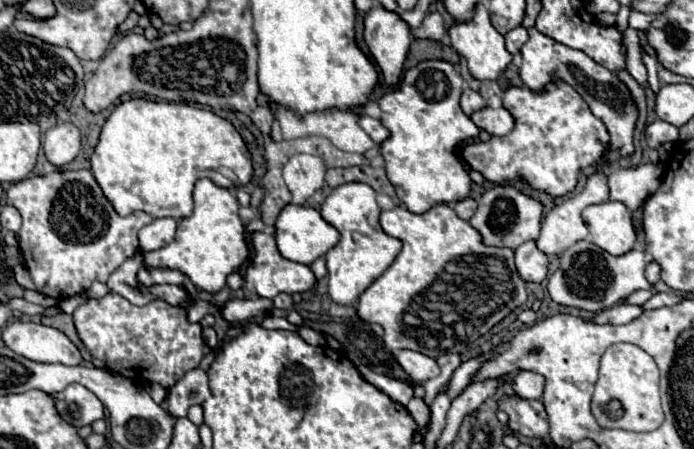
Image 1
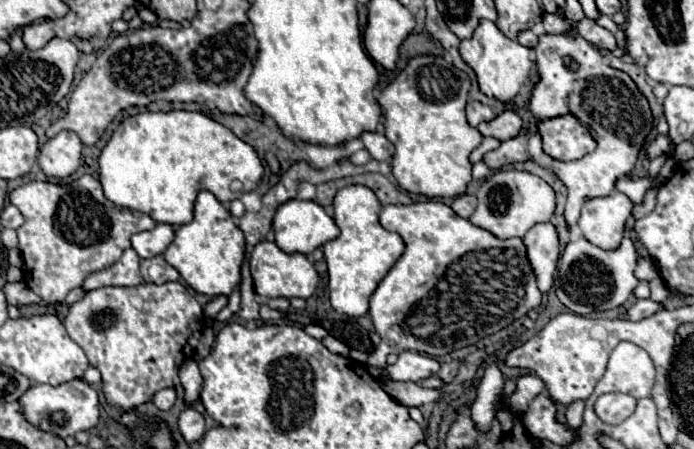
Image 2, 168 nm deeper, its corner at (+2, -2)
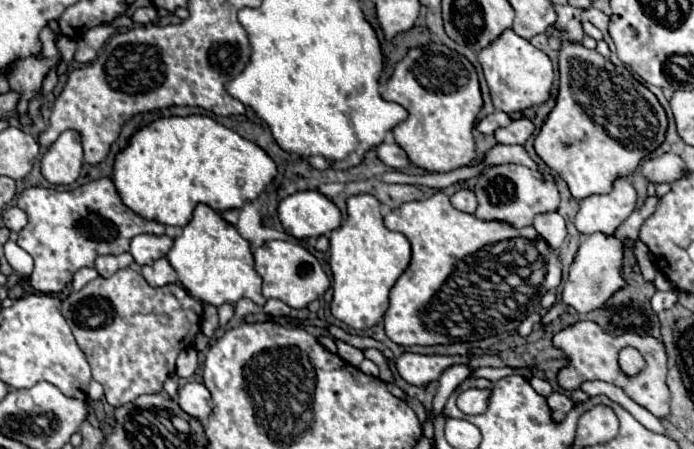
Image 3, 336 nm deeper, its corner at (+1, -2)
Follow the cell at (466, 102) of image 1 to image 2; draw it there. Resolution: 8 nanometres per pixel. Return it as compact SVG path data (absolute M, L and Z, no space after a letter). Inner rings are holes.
M477 101L467 103L467 121L469 121L471 127L477 127L479 123L483 123L483 121L491 121L491 119L495 119L495 117L497 117L497 115L495 115L493 109L487 107L487 105L477 103Z

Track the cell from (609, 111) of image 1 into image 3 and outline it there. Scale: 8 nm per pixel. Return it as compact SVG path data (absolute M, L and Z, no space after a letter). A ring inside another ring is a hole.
M560 41L558 69L560 85L556 105L534 137L534 149L568 183L576 201L596 193L610 193L618 177L628 177L664 141L666 113L654 93L634 79L624 65L612 65L596 49L586 49L582 43ZM606 129L612 129L612 137ZM622 143L630 143L630 147ZM636 145L646 145L646 151Z

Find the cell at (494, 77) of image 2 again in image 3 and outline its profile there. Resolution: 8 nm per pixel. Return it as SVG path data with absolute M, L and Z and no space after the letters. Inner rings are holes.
M506 29L506 33L498 37L498 41L492 41L486 49L482 49L478 53L478 61L482 65L486 83L490 87L490 97L496 109L502 109L504 113L524 111L526 107L544 103L550 97L554 73L548 55L536 49L530 41L518 37L512 29Z

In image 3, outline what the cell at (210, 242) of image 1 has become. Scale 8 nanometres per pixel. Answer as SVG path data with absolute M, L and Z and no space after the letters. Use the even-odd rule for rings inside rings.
M198 205L194 211L192 221L184 227L184 233L176 237L170 253L166 255L170 265L178 273L178 281L182 287L196 299L222 305L222 303L236 303L240 297L252 299L256 305L264 307L266 299L260 291L262 279L254 271L254 259L250 251L250 243L236 231L234 225L222 219L222 215L208 205Z

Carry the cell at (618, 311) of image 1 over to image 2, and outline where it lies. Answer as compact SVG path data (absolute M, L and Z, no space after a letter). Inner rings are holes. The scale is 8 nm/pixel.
M639 299L627 313L627 319L631 321L641 321L641 319L647 319L651 317L653 313L657 313L661 309L661 303L653 301L653 299Z

